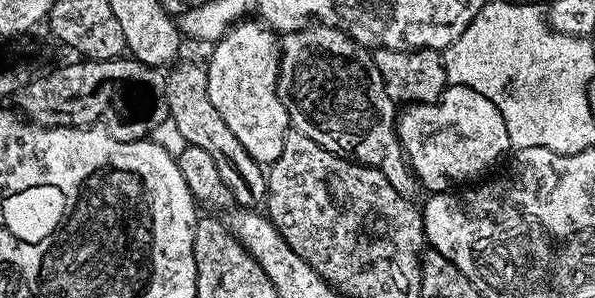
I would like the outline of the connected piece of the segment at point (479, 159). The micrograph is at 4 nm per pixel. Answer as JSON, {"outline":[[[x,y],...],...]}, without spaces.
{"outline":[[[452,85],[446,86],[438,102],[406,106],[397,116],[397,136],[410,169],[429,193],[447,191],[454,185],[469,185],[480,180],[486,173],[492,172],[492,167],[501,158],[506,158],[505,151],[510,150],[503,113],[499,113],[499,109],[495,109],[483,93]]]}

